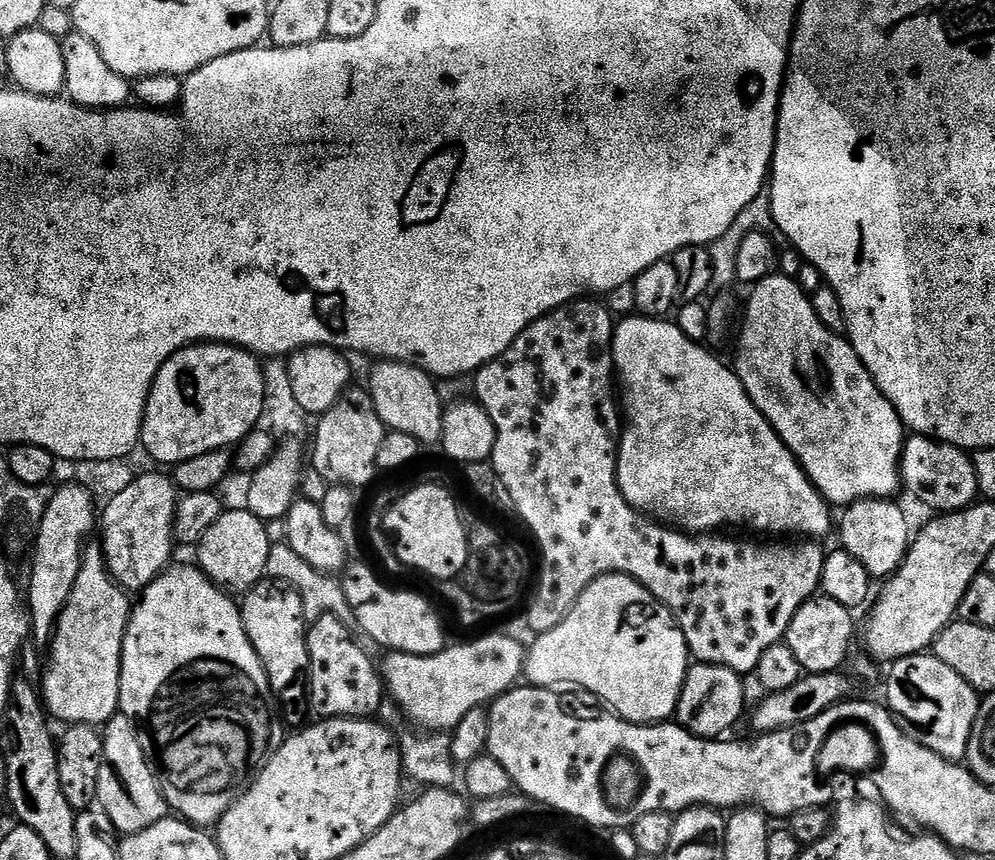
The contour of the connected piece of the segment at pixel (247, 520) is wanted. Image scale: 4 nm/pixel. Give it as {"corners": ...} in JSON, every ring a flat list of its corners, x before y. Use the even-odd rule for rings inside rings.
{"corners":[[249,510,221,511,218,522,214,522,210,530,206,530,195,549,195,559,200,571,205,572,217,588,225,589,232,594,247,594,266,576,266,562,270,558,273,546,267,541,266,530,265,521,258,519]]}

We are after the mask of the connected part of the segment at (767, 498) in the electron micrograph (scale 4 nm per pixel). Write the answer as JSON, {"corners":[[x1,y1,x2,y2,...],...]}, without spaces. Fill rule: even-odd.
{"corners":[[633,314,621,319,615,325,612,333,612,362,615,375,618,377,619,387,622,389,622,404,628,407,628,416,632,421,625,423,622,435,618,440,616,453,616,481,620,493,626,498,631,508,644,513,645,516,681,532,689,534,712,534,717,530,724,530,727,524,745,524,756,532,801,532,804,538,820,538,834,528,834,512,827,500,808,480,795,456,790,449,780,441,780,436,763,414,754,406,754,402,746,394,742,382,736,377,735,371,728,368,716,356,711,356,704,349,703,343,686,338,682,330,674,322,664,318,649,318]]}

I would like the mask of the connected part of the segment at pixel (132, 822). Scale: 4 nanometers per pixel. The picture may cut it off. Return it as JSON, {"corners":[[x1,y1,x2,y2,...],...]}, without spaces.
{"corners":[[117,714,103,725,104,738,104,765,100,771,98,782,99,807,110,818,115,831,120,834,141,832,154,822,165,819,170,809,168,801,160,792,160,785,156,782,156,774,152,765,148,763,146,754,140,745,136,733,136,725,132,723,131,716]]}

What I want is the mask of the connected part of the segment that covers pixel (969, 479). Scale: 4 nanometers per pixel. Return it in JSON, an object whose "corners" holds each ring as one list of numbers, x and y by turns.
{"corners":[[914,434,905,441,900,476,905,490,907,488,914,497,940,514,960,512,971,507,979,497,975,461,963,449,933,437]]}

